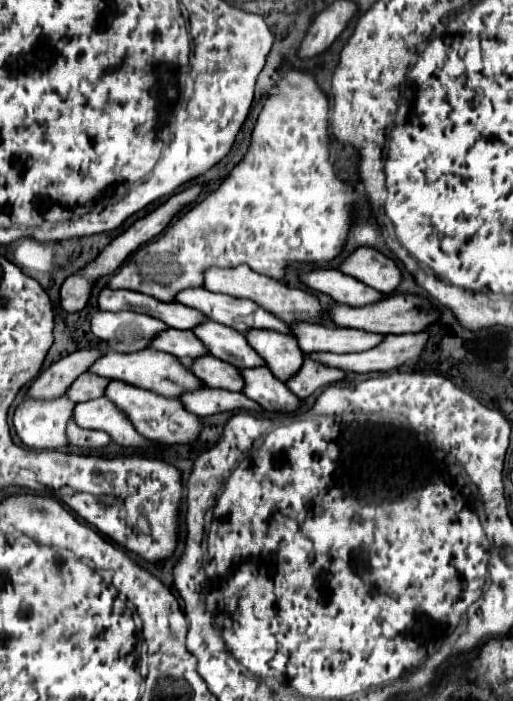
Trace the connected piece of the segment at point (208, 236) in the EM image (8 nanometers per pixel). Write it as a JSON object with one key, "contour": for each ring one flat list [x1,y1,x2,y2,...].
{"contour":[[285,71,283,79,279,81,279,85,273,89,273,93,269,95,263,111,259,113,259,119,257,119,257,125,253,129,253,135,251,135,251,147,245,155,245,159,229,173,229,177,219,185,217,191,209,193,207,199,203,199,199,205,195,205,187,215,183,215,171,229,167,229,159,239,139,247,109,279,107,279,107,285,111,289,131,289,131,291,139,291,139,293,145,293,145,295,151,295,159,301,173,301,173,295,175,291,181,291,181,289,187,289,187,287,201,287,201,275,205,271,205,267,211,267,211,265,217,265,217,267,237,267,241,263,249,265,253,271,257,273,263,273,263,275,269,275,273,279,281,279,289,261,297,261,297,263,327,263,331,259,335,259,341,249,343,249,343,243,347,239,347,231,349,231,349,225,351,225,351,205,353,201,356,201,356,197,359,191,356,186,347,186,345,183,341,183,337,177,335,177,335,169,329,161,329,135,327,135,327,115,329,115,329,103,327,103,327,97,325,93,317,87,315,79,307,73,299,73,299,71]]}

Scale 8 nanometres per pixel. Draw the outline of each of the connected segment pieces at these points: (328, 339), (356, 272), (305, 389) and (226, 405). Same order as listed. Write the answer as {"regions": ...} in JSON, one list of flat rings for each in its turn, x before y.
{"regions":[[[305,321,291,323,289,329,303,353,311,353,311,351,355,353,375,347,383,339,383,335,367,333,361,329,339,329,321,323,305,323]],[[371,247,355,249,341,265,339,271,359,279,361,283,389,295,401,281,401,271,393,259,381,255]],[[305,359,301,369,293,377,289,377,285,381,285,385,299,399,305,399,311,393,315,393,319,387,325,387,325,385,331,385,335,381,341,381,343,377,345,377,345,373,339,371,339,369,325,367,321,363,313,363,311,359]],[[211,387,185,391,179,395,179,401,189,413,197,417,215,415,221,411,235,411,235,409,261,411,261,407,251,399,247,399,243,393,233,393,227,389,211,389]]]}

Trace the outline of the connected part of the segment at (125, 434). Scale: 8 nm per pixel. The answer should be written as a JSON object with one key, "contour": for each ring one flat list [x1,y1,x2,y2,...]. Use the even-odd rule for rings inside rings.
{"contour":[[105,397,77,403,71,419,81,429,99,429,99,431,109,433,111,439,123,447,153,445,147,439,141,439,141,435,137,435,137,431,129,427,129,419,125,419,125,415,121,415,121,411,117,411,117,407,113,407]]}

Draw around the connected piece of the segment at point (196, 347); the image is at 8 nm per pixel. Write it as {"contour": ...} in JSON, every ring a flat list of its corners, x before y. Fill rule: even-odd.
{"contour":[[165,329,161,331,151,345,157,351,165,351,177,359,195,359,197,355,205,355,205,347,201,347,201,341,191,333,191,331,181,331,181,329]]}

